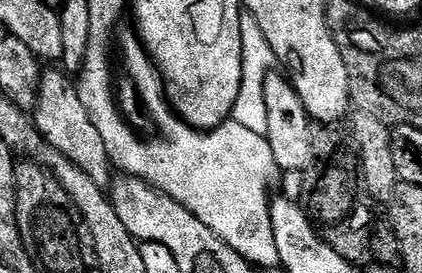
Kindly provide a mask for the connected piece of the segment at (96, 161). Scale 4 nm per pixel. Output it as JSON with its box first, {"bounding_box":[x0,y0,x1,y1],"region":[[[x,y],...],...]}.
{"bounding_box":[33,69,113,185],"region":[[[48,69],[41,76],[37,104],[33,109],[33,119],[37,131],[43,136],[45,142],[51,144],[60,154],[67,156],[96,184],[108,185],[112,181],[113,172],[107,156],[107,148],[104,147],[103,136],[87,116],[86,108],[77,98],[70,83],[68,86],[64,78],[66,75],[62,71],[59,73],[55,70],[57,69]]]}

